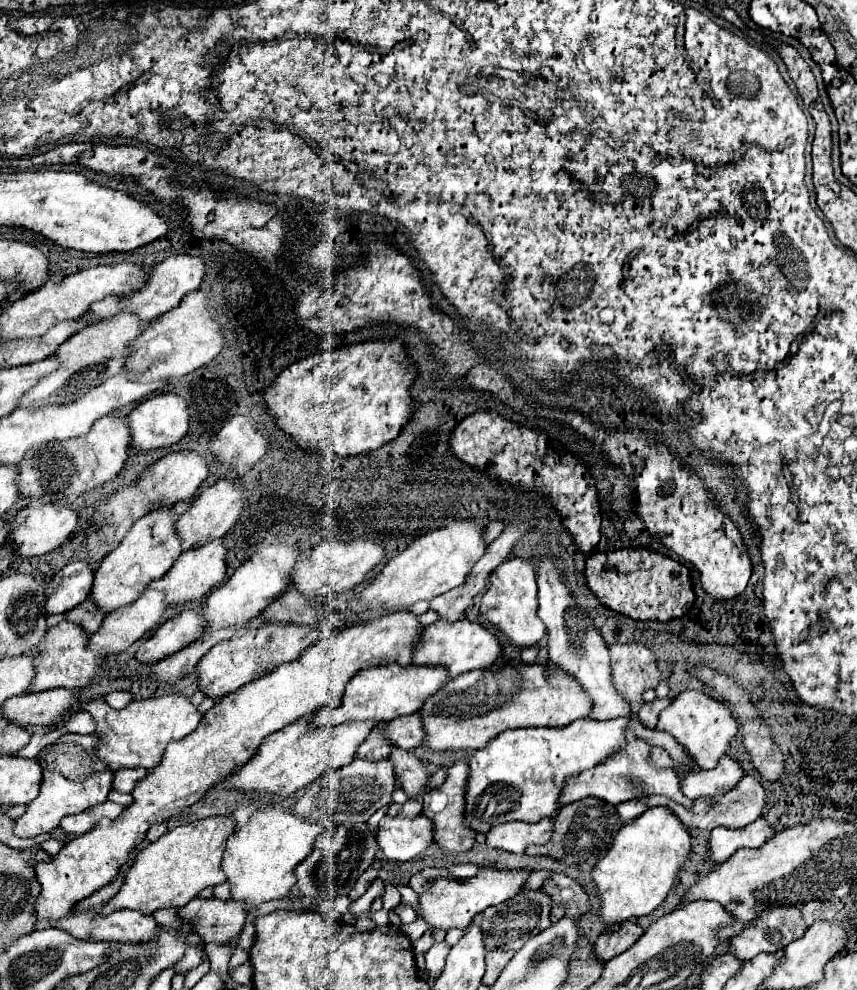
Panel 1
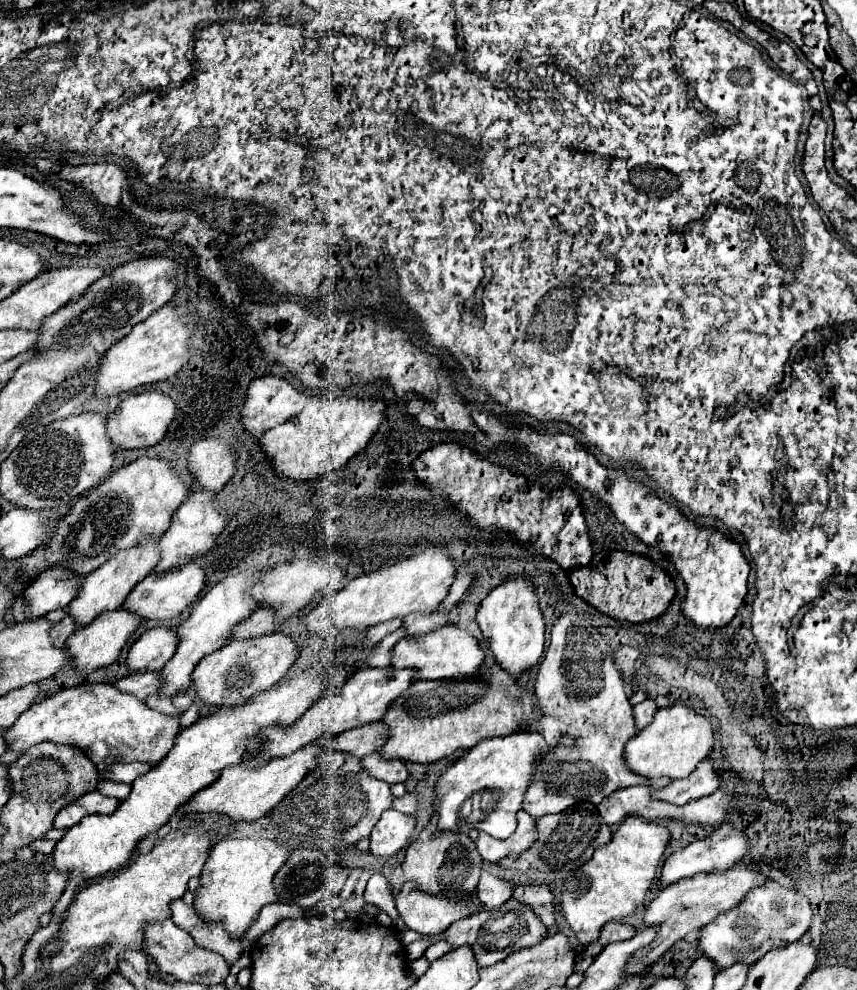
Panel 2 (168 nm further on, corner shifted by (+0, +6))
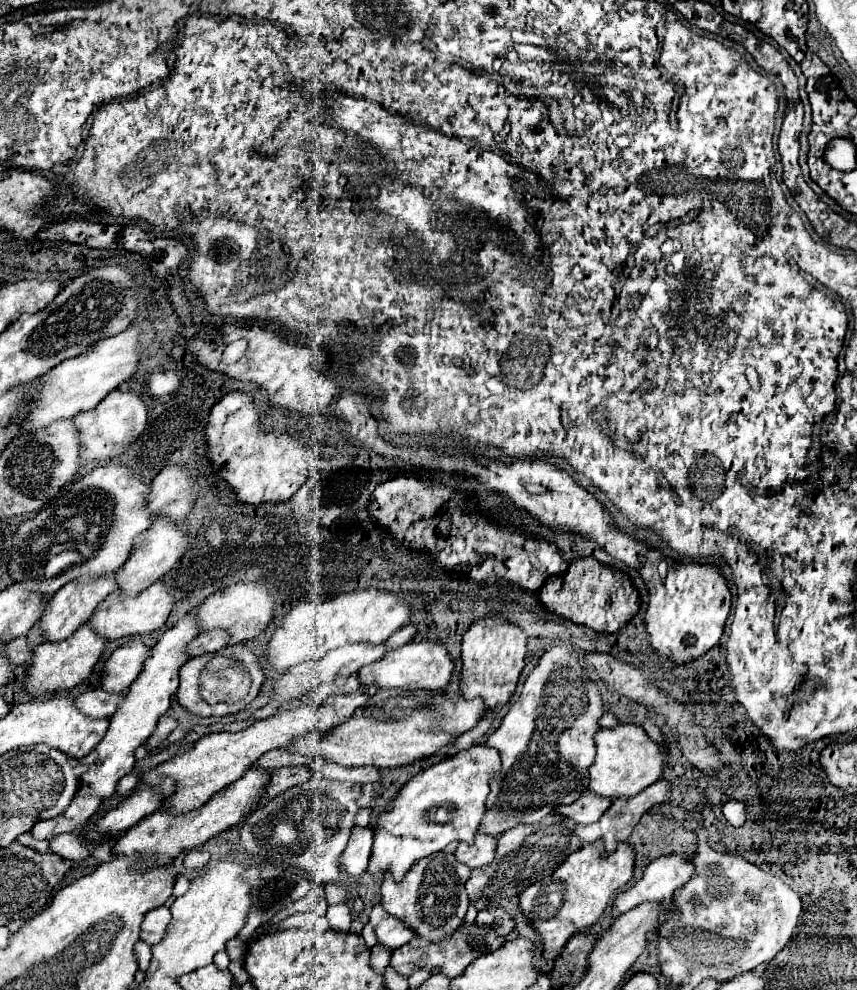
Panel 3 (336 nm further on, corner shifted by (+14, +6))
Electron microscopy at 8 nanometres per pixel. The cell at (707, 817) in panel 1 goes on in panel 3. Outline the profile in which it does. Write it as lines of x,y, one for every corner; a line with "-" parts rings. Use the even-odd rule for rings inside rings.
585,794
569,806
557,806
555,812
573,818
577,824
591,824
601,818
601,812
605,812
605,798
597,798
597,794

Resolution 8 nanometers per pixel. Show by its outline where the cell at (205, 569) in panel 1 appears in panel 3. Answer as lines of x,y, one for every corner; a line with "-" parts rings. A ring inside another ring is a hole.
157,580
155,584
151,584
147,590
143,590
141,594
137,594
133,598
123,594
121,590
115,590
113,594
109,594
103,600
103,604
97,608
97,612
89,620
89,624
99,636
113,640
113,638
121,638
121,636
147,634
147,632
159,630
167,622
171,610
173,610
173,596
169,594
169,586
163,580

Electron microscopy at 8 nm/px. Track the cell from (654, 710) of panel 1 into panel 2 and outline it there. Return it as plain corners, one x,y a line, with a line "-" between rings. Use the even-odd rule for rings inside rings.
645,700
641,704
637,704
633,708
633,716
635,716
635,726
637,730
641,730
643,726
647,726
653,720
653,714
657,712
657,706
653,700

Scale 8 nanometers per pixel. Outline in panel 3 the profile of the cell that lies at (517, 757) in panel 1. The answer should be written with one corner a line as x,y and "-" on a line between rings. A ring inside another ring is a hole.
479,744
413,776
391,802
391,808
375,824
369,872
379,876
385,870
391,870
395,880
401,880
417,860
443,850
449,842
473,842
481,818
485,816
485,798
491,792
489,782
499,770
501,756
497,750

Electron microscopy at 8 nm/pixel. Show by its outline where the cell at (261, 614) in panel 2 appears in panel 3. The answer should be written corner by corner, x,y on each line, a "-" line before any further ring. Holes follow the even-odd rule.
207,630
207,632
201,632
189,644
189,654
199,656
199,654
207,654
207,652
217,652
217,650
225,648
227,642
229,642
229,634
225,634
223,630

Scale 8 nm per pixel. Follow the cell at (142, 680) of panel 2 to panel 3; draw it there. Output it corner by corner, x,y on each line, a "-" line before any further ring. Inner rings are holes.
95,688
77,698
77,708
93,718
113,716
123,696
125,692
105,692
103,688

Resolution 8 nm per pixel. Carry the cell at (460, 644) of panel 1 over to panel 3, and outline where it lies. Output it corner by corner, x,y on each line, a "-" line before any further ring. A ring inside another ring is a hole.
421,640
421,642
409,642
401,648
395,648
387,652
381,660
371,662
359,670
361,684
377,684
379,688
427,688
427,690
443,690
453,674
455,662
451,660
447,648
439,642

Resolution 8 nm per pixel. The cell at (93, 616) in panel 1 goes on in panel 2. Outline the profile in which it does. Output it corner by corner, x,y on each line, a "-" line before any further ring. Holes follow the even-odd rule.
67,614
59,624
55,624
55,626
51,628
51,642
53,642
53,646
65,646
65,640
67,640
75,630
77,630
77,626
75,626
73,618

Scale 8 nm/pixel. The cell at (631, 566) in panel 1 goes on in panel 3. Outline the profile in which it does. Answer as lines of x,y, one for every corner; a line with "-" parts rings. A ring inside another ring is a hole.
577,558
569,564
569,570
563,576
553,576
553,580
547,578
539,590
539,598
547,610
599,632
617,632
641,608
641,596
631,578
595,558

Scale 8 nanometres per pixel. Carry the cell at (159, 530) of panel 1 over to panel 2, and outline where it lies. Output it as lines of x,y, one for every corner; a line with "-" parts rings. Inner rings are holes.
143,538
139,546
129,548
129,550
121,550
117,554
117,558
111,558
109,562
105,562
103,566
99,566
95,572
87,574
77,598
73,598
73,602
69,604
69,616
75,620
75,626
87,626
91,624
101,612
105,610
117,610
123,600
127,598
127,594
135,588
137,582
141,582
147,574
153,572
153,568
159,562
159,554
157,554
157,540
151,538

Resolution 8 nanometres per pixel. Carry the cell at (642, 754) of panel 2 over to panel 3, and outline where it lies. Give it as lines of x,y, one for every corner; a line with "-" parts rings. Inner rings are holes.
617,724
615,728
605,728
597,732
595,744
597,756
593,766
589,768
589,790
611,798
635,796
653,782
657,782
669,758
667,744
653,742
647,732
637,724

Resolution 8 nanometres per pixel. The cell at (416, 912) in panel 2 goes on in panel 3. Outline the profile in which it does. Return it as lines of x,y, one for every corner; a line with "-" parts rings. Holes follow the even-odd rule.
381,902
373,906
369,922
373,924
379,944
383,944
391,950
407,944
409,940
413,940
417,936
417,934
413,934
413,930
409,930
409,926
405,926
405,922
401,922
399,918
393,918
391,914
385,914
385,908
381,906

